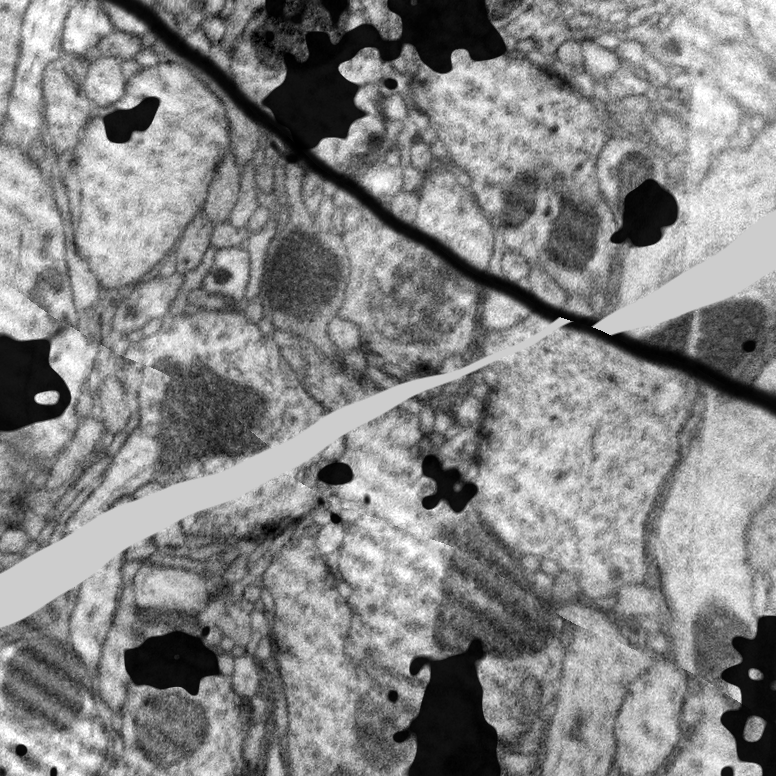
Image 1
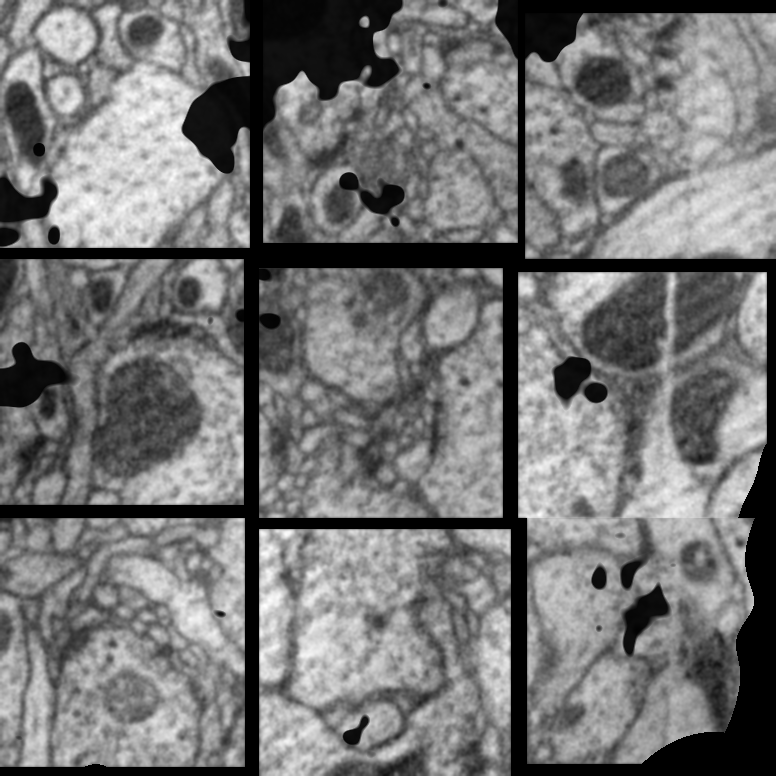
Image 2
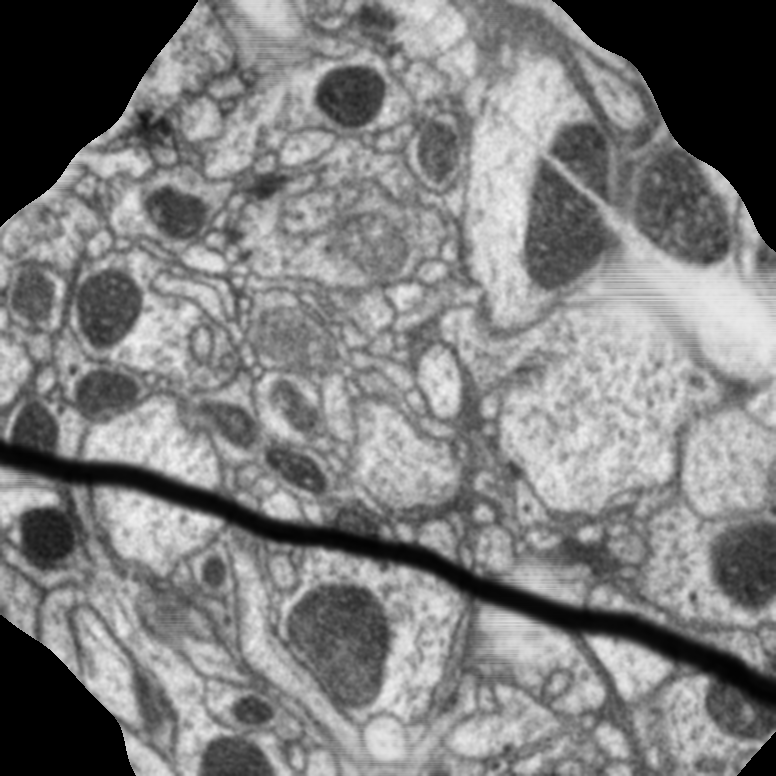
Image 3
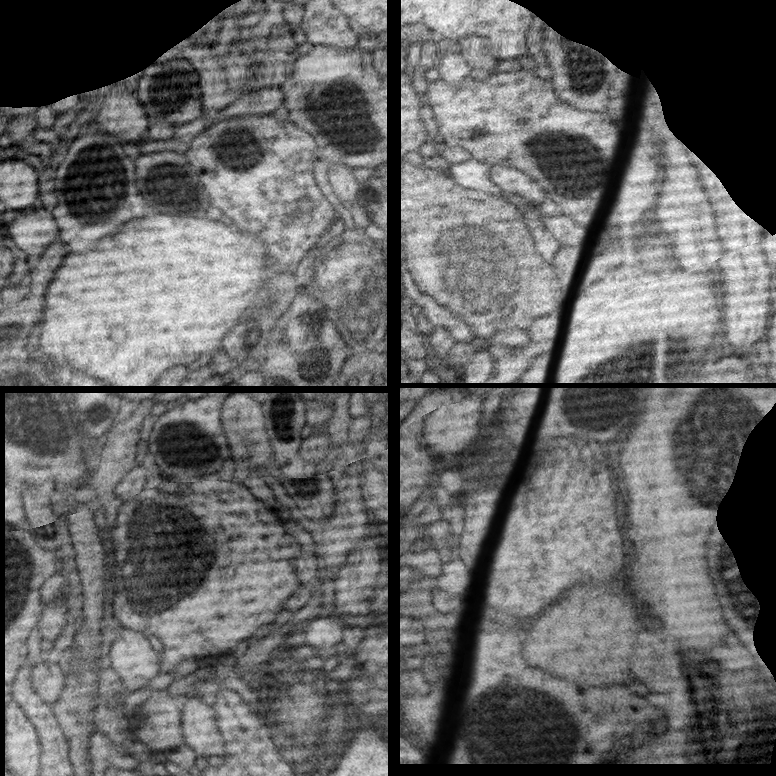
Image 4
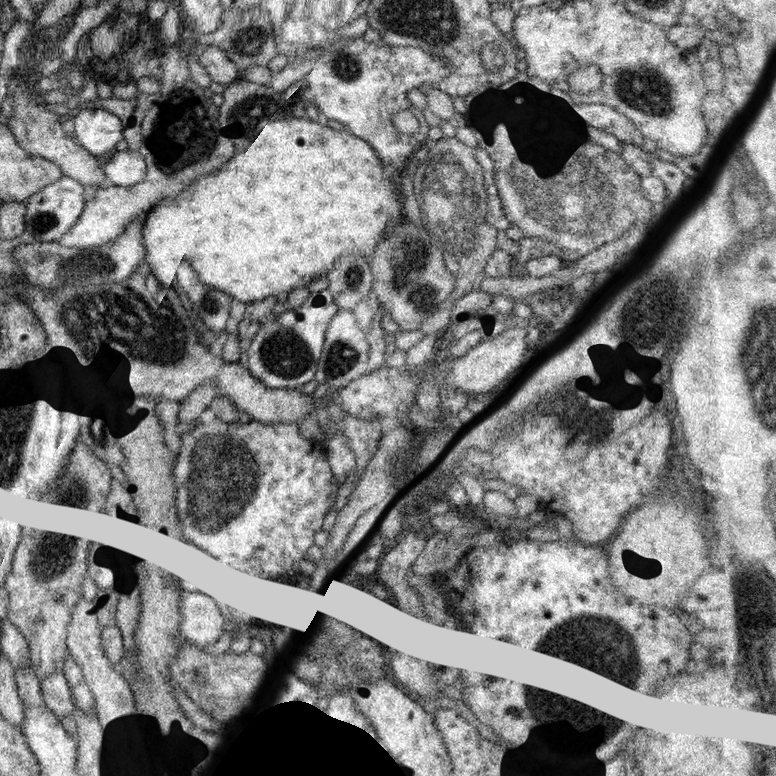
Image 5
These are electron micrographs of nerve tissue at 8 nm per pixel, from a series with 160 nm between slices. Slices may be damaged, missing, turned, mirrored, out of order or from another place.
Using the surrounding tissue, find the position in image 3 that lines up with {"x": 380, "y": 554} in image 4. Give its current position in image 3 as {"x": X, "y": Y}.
{"x": 465, "y": 544}

